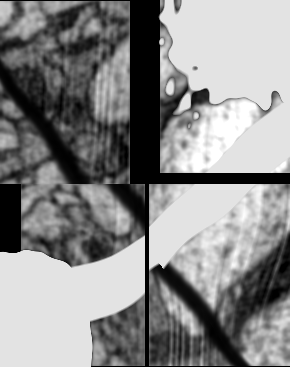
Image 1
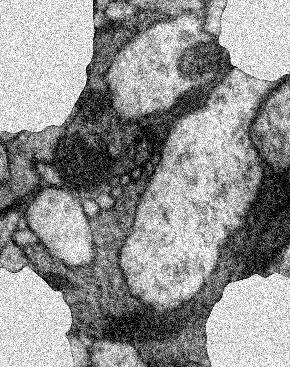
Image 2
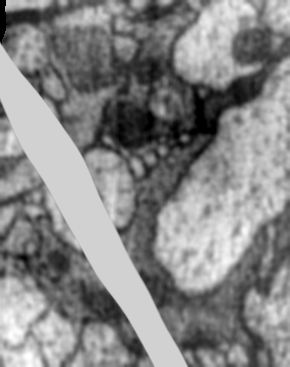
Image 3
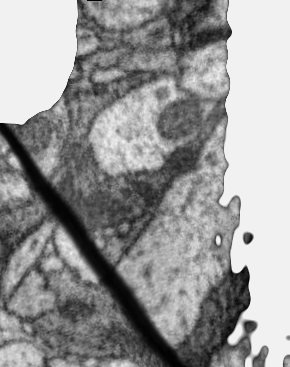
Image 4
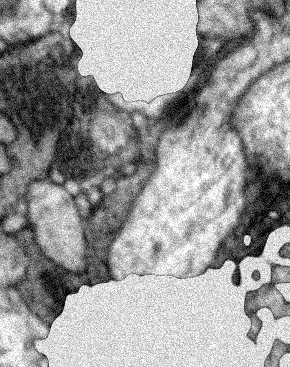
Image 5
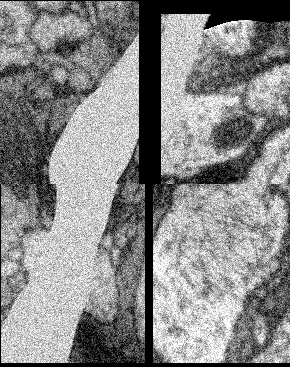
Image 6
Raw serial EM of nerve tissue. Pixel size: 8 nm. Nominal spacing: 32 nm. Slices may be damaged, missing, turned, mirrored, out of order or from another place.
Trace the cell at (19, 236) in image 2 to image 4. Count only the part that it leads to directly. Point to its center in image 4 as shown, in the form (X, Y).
(49, 265)

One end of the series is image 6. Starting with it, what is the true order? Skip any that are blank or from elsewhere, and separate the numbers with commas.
6, 5, 3, 1, 2, 4

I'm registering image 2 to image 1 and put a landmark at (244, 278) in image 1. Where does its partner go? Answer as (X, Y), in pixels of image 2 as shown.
(237, 235)

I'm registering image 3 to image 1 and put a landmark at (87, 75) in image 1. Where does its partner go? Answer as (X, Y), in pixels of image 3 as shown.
(169, 35)

